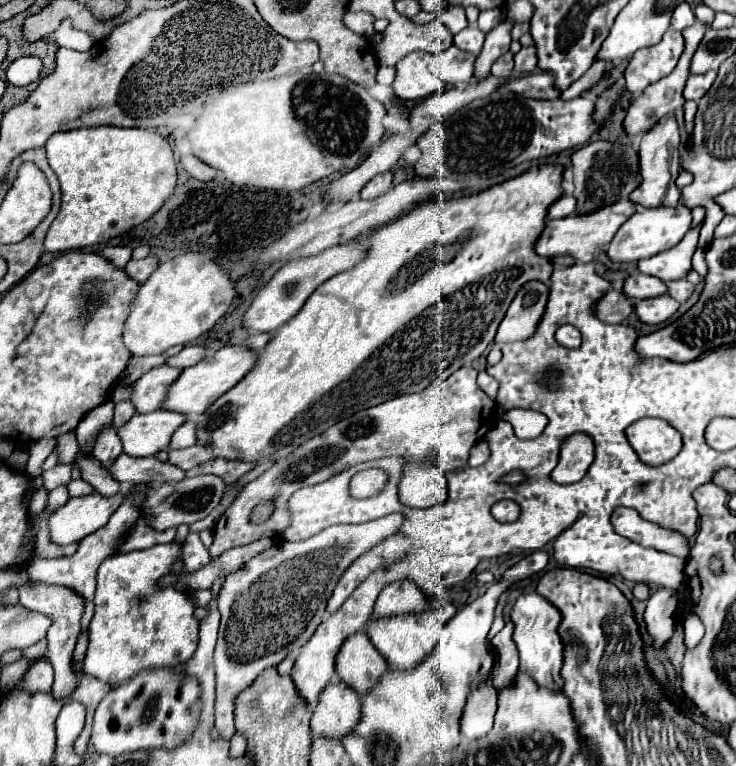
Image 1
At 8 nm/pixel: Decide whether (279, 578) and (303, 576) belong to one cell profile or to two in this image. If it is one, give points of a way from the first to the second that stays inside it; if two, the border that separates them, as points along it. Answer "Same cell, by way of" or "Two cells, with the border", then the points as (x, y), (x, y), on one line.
Same cell, by way of (291, 575)

